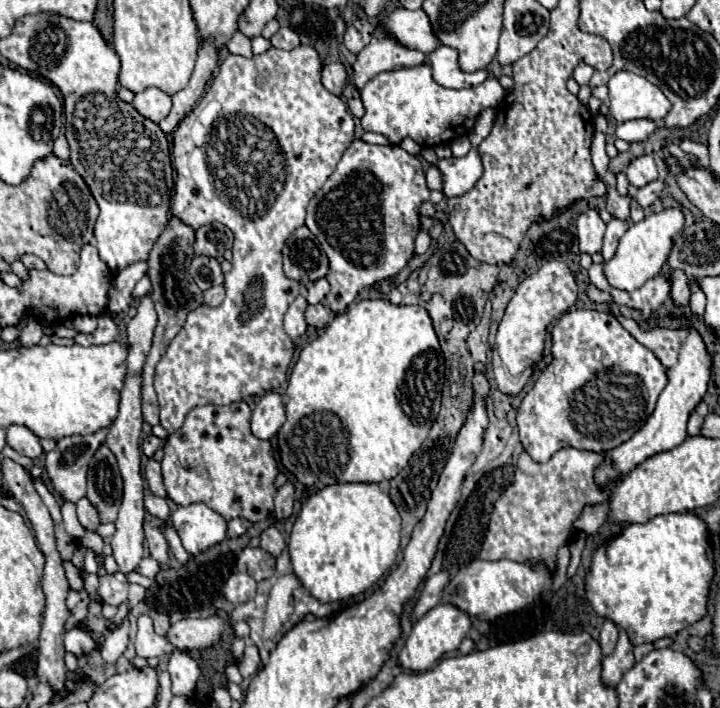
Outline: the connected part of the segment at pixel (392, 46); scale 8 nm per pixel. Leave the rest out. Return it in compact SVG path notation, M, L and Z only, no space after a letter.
M379 24L371 44L357 54L357 62L351 68L349 80L355 90L361 90L363 84L367 84L379 72L413 68L423 62L425 62L425 56L421 52L411 52L409 48L395 44L395 40L391 40L381 32L381 24Z

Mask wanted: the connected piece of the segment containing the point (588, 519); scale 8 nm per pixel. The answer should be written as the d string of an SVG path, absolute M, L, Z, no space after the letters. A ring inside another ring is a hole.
M605 500L601 504L585 506L581 510L579 518L573 522L573 528L585 530L591 536L591 534L595 534L599 530L599 526L607 520L607 516L609 516L609 500Z

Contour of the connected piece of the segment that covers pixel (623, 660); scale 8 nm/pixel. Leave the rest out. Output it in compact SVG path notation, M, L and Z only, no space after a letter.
M619 632L617 646L611 656L603 658L603 670L601 670L601 682L609 688L615 688L621 680L621 676L635 664L633 658L633 646L627 640L627 632Z

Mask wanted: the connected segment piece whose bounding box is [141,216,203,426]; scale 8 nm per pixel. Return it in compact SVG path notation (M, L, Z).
M171 216L169 224L165 226L165 230L159 234L157 242L153 244L153 250L149 254L149 280L153 284L151 290L151 298L157 310L157 326L155 326L155 336L153 336L153 346L147 354L147 362L143 368L143 394L141 394L141 412L143 412L143 420L149 422L151 426L159 424L159 404L157 404L157 394L153 390L153 374L155 374L155 366L161 358L161 354L165 352L167 344L171 342L171 338L179 332L179 328L183 326L183 320L187 318L187 314L195 308L199 308L203 304L203 292L197 288L197 284L193 282L193 278L189 276L189 272L185 270L185 264L191 264L191 260L195 258L193 252L193 242L195 242L195 230L185 224L181 218Z

